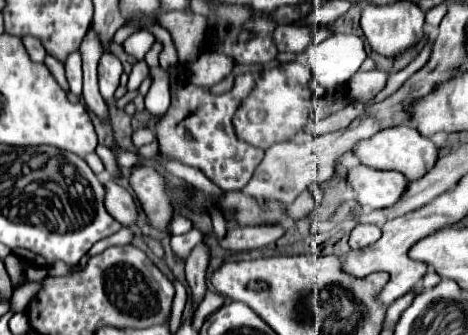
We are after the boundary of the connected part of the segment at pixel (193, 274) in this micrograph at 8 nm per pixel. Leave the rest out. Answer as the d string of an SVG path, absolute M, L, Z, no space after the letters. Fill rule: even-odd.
M200 243L186 259L186 281L192 291L192 309L198 309L198 305L204 301L206 267L208 267L208 249L204 243Z

